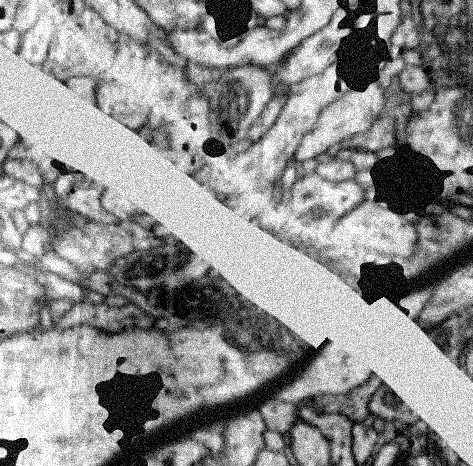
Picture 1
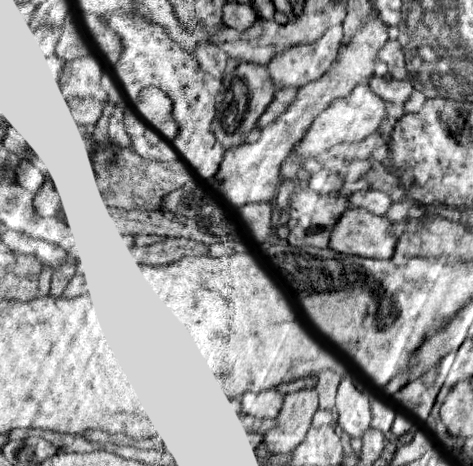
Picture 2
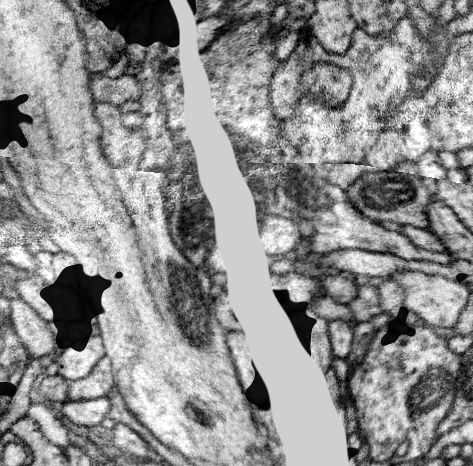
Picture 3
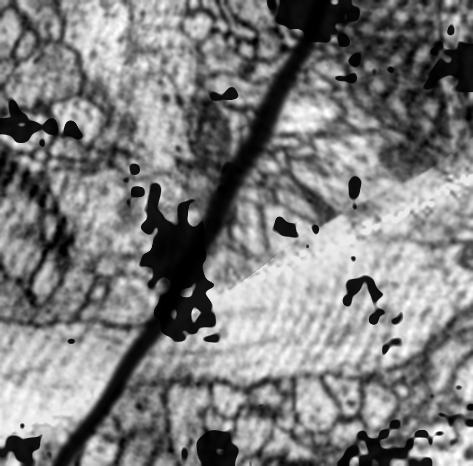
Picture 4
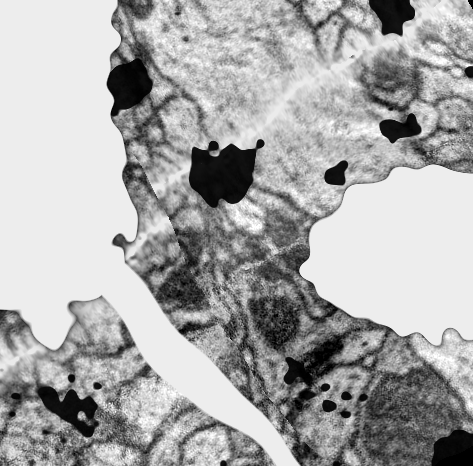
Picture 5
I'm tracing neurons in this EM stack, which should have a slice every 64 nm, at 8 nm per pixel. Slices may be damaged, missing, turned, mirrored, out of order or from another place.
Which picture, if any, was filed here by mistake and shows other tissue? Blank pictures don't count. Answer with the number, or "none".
none

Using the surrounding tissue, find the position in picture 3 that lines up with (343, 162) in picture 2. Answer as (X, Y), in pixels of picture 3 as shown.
(379, 303)

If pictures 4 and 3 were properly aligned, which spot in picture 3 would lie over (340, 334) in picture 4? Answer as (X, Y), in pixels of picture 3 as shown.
(145, 365)

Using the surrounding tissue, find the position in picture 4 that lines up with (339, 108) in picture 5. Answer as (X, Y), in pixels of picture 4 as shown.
(279, 342)

